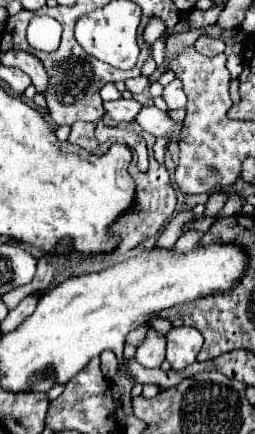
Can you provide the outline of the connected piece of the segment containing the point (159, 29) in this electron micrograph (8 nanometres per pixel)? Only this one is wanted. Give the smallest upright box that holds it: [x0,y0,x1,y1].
[144,19,166,45]

